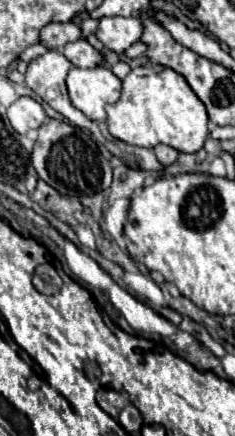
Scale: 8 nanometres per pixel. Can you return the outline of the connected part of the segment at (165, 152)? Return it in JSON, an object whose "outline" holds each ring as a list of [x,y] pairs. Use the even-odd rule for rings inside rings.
{"outline":[[[158,144],[158,146],[154,148],[154,154],[156,154],[156,158],[160,160],[160,164],[164,164],[164,166],[172,164],[172,162],[176,160],[176,156],[178,156],[178,152],[176,152],[174,148],[166,146],[166,144]]]}

